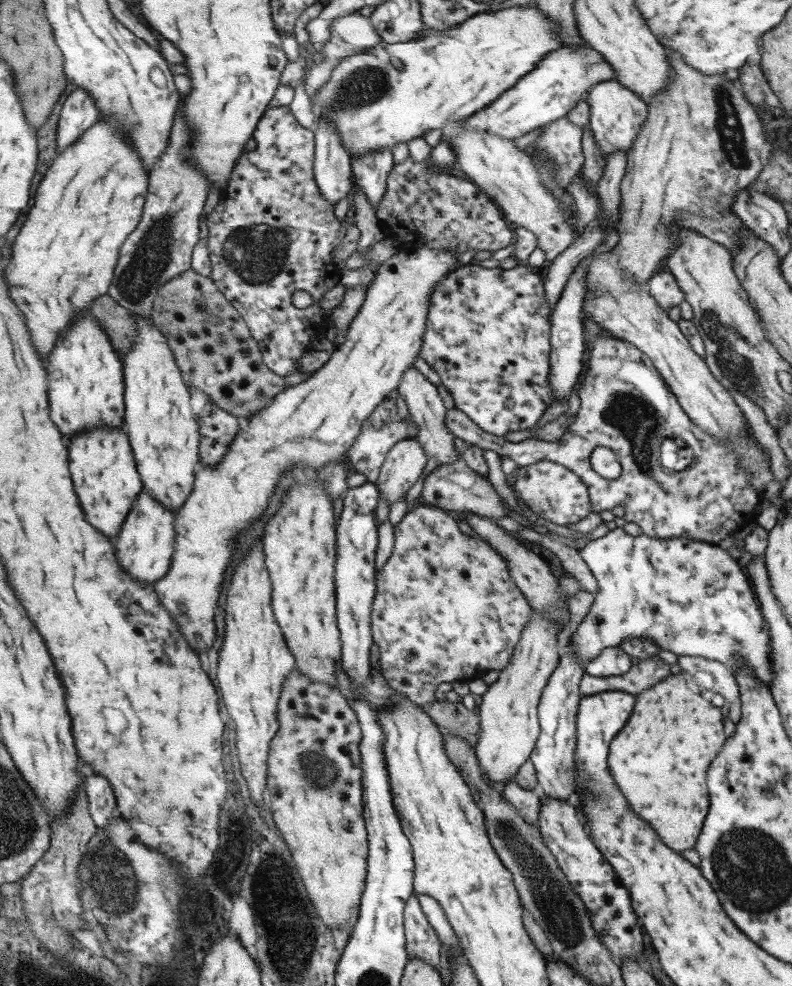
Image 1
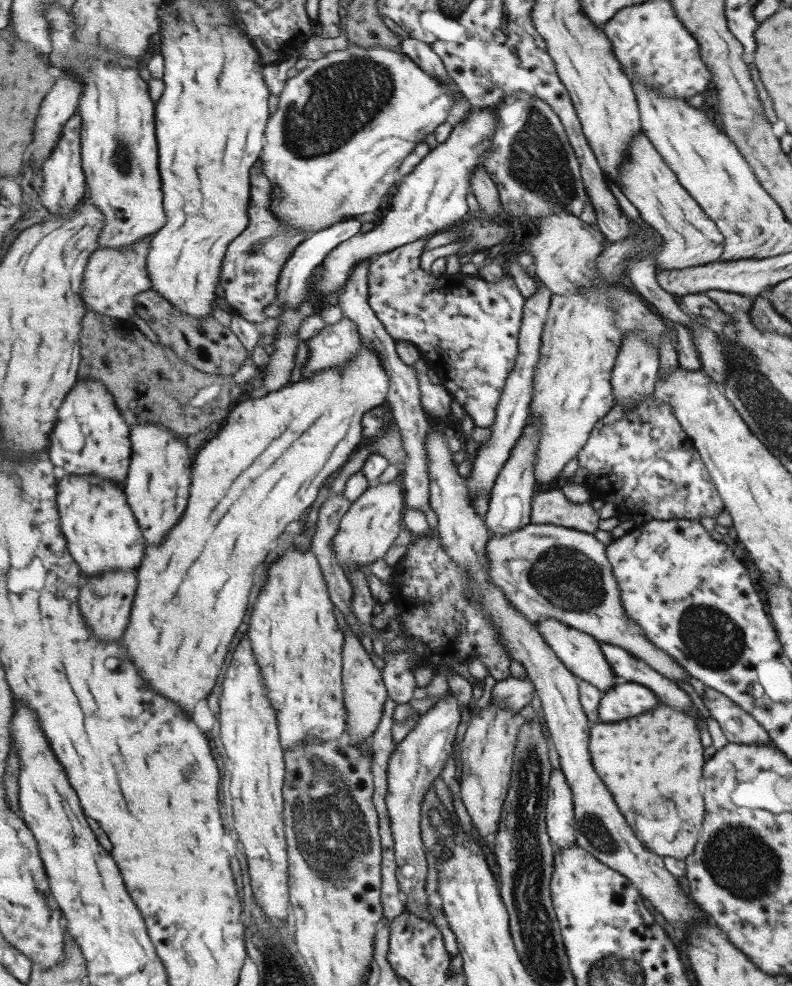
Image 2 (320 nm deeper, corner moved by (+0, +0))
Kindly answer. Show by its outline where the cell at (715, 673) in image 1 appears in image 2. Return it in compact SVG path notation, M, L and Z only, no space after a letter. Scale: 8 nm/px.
M705 686L702 702L710 717L719 724L728 743L770 746L771 740L765 729L724 694Z

